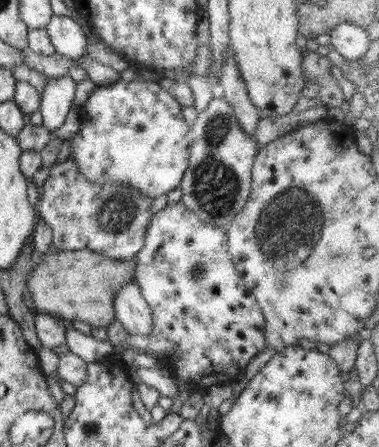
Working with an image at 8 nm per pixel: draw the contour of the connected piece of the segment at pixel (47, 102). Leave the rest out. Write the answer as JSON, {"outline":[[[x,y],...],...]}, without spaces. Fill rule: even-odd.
{"outline":[[[69,75],[56,78],[48,77],[48,83],[46,83],[44,93],[41,95],[39,112],[43,117],[43,126],[49,129],[52,137],[55,137],[53,134],[56,133],[56,129],[62,127],[62,123],[66,121],[68,113],[72,110],[72,101],[74,95],[76,95],[76,84],[77,81],[74,81]]]}

